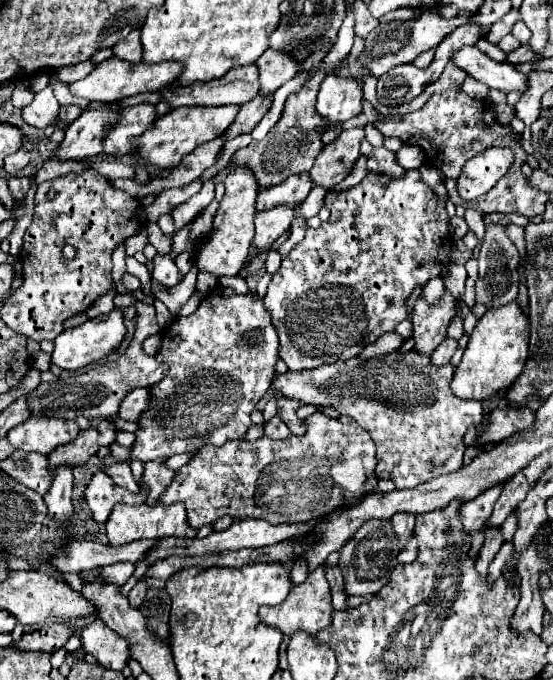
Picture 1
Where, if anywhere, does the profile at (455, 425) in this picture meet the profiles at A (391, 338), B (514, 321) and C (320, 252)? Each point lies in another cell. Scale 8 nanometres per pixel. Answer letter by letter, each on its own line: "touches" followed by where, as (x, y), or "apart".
A: touches (376, 356)
B: touches (455, 394)
C: touches (322, 364)

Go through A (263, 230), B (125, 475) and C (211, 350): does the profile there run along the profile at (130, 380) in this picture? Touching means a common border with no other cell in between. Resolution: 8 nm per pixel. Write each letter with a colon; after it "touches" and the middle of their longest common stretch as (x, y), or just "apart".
A: apart
B: apart
C: touches (164, 375)

